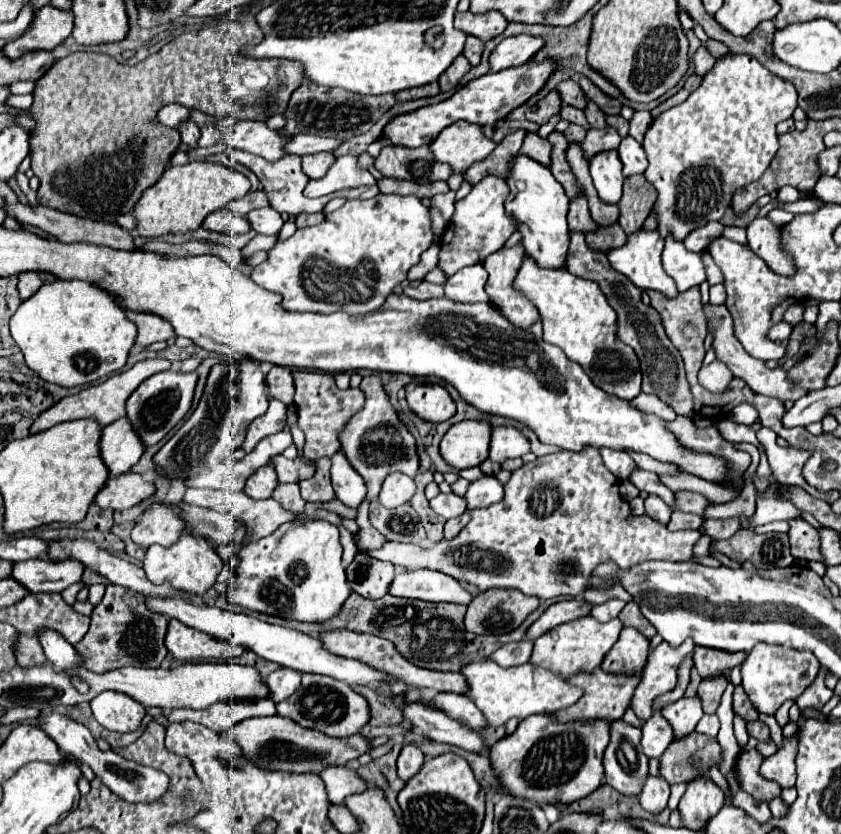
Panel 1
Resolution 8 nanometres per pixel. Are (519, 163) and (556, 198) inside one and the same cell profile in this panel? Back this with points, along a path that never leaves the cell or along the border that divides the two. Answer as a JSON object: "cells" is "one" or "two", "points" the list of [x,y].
{"cells":"one","points":[[549,191]]}

